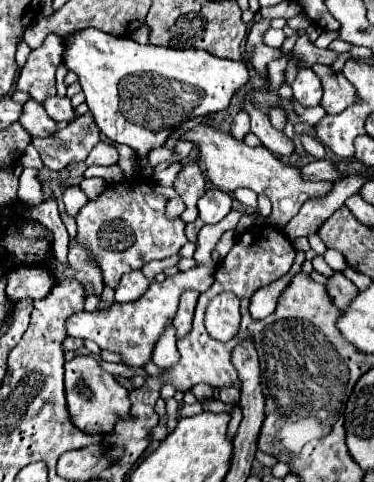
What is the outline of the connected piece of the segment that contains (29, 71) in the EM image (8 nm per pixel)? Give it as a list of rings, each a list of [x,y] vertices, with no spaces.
[[[49,34],[41,48],[31,50],[27,64],[21,68],[17,90],[29,92],[37,102],[45,102],[47,96],[53,96],[55,90],[55,70],[63,58],[63,38]]]

